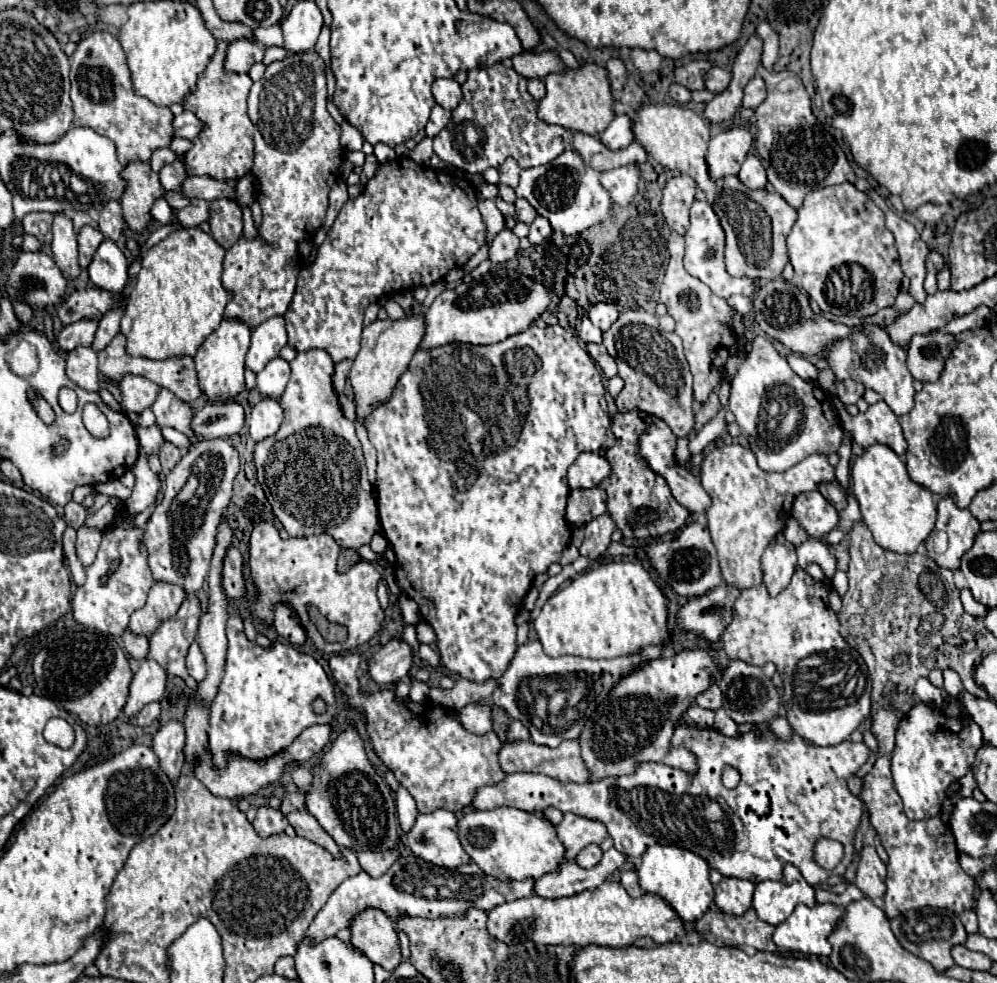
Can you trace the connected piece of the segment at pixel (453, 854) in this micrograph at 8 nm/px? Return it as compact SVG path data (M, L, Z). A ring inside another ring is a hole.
M436 809L434 813L420 813L408 831L408 847L426 863L456 869L470 861L456 835L458 817L452 811Z

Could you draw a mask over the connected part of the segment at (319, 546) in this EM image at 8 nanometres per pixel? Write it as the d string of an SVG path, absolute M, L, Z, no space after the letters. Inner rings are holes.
M258 523L250 537L250 571L254 583L260 589L260 595L250 607L250 613L264 623L272 623L276 603L290 605L300 617L306 635L320 651L330 655L352 651L372 639L382 625L382 607L376 597L376 585L382 577L376 565L370 561L364 561L364 567L352 567L348 573L340 575L336 571L338 553L340 547L330 535L314 535L304 537L302 543L286 543L280 539L278 529L272 523ZM308 605L316 605L328 621L344 625L348 629L348 639L344 643L328 643L310 621L306 609Z

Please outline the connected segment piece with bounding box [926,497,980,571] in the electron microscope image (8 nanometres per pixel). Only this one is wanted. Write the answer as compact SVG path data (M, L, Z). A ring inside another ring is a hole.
M942 497L938 503L936 529L948 535L948 549L944 553L936 553L932 539L928 539L928 555L940 567L956 571L960 567L962 555L972 547L974 537L980 533L980 521L970 511L962 511L960 507L956 507L952 497Z

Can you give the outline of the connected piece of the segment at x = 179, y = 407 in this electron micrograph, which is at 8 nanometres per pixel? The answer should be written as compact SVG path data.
M162 389L156 403L152 405L152 411L156 415L156 423L160 427L174 427L180 433L184 433L186 437L192 437L194 431L190 427L192 423L192 407L178 399L174 393L170 393L168 389Z

